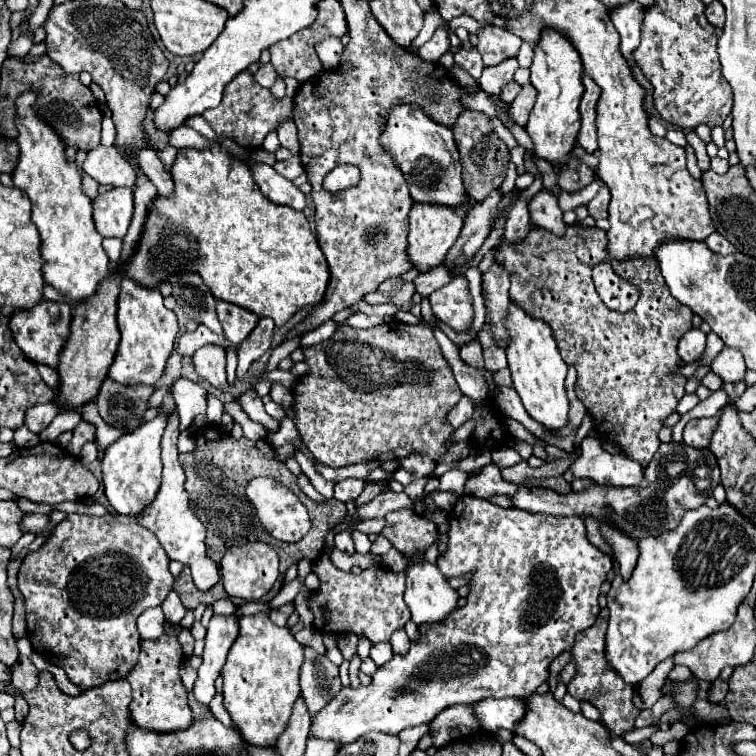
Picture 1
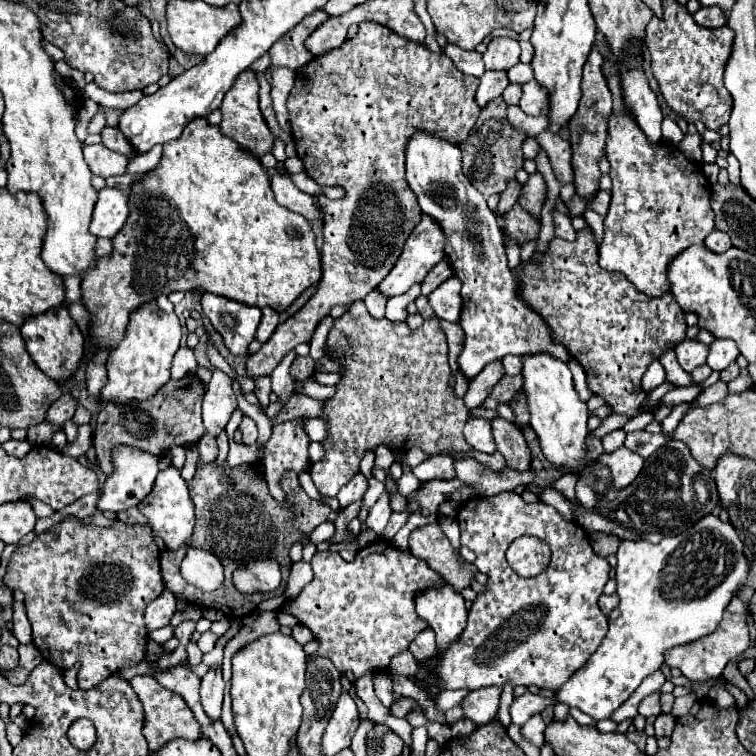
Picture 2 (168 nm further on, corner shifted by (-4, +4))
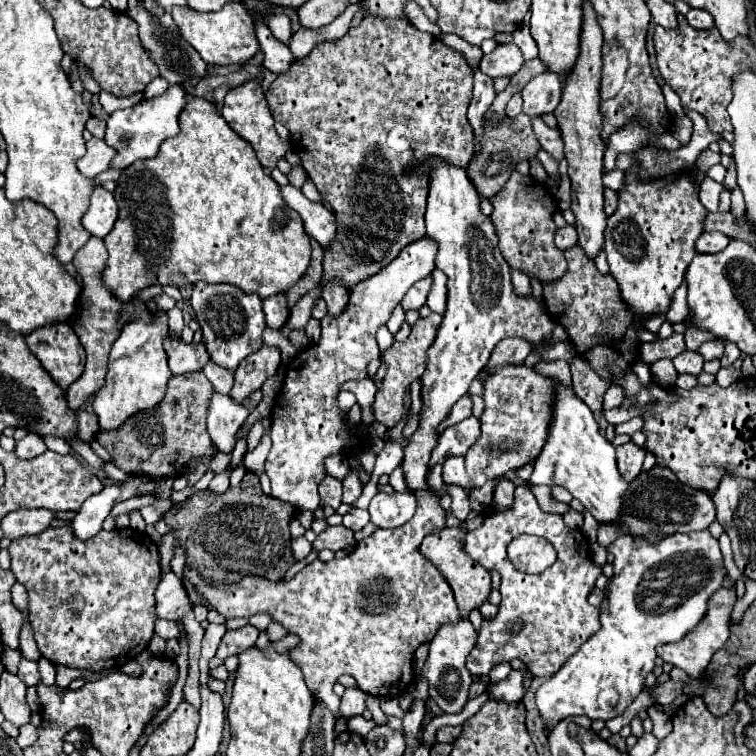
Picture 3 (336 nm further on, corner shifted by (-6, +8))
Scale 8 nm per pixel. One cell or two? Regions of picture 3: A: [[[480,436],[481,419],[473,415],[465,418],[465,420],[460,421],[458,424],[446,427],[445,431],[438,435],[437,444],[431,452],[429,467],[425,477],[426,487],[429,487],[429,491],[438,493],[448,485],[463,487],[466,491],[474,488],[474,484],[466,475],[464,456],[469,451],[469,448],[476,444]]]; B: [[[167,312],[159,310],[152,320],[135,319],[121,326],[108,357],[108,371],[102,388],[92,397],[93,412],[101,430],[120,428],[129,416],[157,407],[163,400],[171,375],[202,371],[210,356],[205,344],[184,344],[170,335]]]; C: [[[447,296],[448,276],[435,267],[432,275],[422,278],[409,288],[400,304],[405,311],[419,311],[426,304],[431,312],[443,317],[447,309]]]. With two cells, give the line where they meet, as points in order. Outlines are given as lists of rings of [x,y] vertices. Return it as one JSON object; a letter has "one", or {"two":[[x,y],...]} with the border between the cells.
{"A":{"two":[[463,457],[456,454],[450,455],[441,465],[441,476],[445,485]]},"B":{"two":[[170,335],[163,342],[163,346],[167,357],[167,365],[172,374]]},"C":{"two":[[432,275],[432,284],[426,295],[426,303]]}}

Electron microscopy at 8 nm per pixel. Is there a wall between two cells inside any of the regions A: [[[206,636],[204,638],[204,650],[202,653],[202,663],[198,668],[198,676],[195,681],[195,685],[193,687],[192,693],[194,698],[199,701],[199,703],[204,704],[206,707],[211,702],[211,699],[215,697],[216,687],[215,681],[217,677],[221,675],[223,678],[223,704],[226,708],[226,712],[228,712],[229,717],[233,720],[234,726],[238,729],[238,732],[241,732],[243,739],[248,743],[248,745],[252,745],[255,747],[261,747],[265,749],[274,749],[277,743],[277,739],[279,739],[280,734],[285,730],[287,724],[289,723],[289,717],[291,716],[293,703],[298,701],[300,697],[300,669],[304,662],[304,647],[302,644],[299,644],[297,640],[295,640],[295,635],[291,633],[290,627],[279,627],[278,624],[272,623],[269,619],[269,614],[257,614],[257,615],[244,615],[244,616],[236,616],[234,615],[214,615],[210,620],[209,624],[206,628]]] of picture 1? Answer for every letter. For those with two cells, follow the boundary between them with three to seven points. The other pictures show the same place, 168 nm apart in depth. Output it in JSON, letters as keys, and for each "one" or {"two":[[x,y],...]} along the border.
{"A":{"two":[[238,617],[238,633],[227,652],[224,664],[220,668],[220,674]]}}

